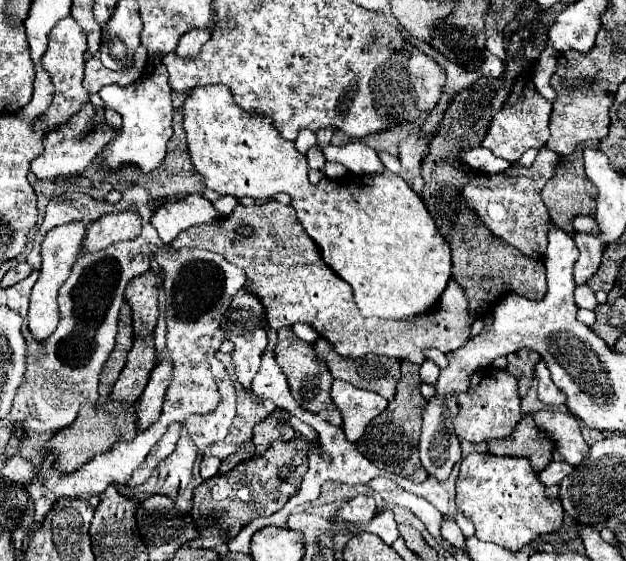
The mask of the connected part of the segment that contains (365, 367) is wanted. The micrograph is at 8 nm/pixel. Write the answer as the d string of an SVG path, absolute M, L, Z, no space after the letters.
M325 338L315 342L315 350L319 358L325 358L329 364L329 372L335 380L349 382L357 388L365 388L371 392L381 394L387 400L393 400L397 382L401 378L401 362L389 356L361 356L361 358L345 358L335 352L333 344Z

